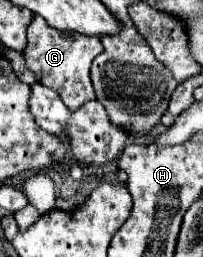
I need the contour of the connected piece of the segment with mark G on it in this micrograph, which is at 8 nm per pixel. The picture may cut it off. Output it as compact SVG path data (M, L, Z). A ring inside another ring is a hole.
M35 16L31 26L27 28L27 40L29 40L27 48L23 50L27 68L35 72L37 80L43 86L53 88L71 112L79 110L85 102L95 100L93 84L89 78L89 68L91 68L91 62L95 60L95 56L103 52L103 44L101 44L99 36L81 36L81 34L59 32L59 30L47 26L47 22L43 18Z

